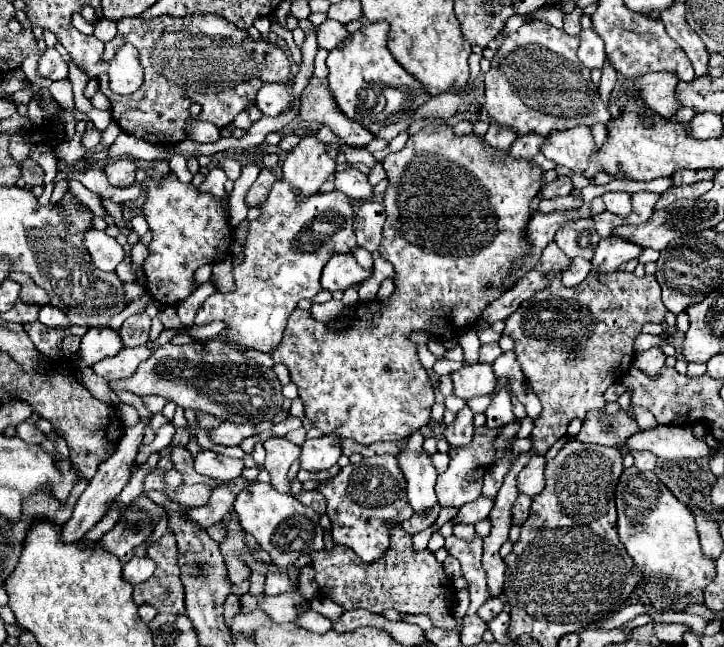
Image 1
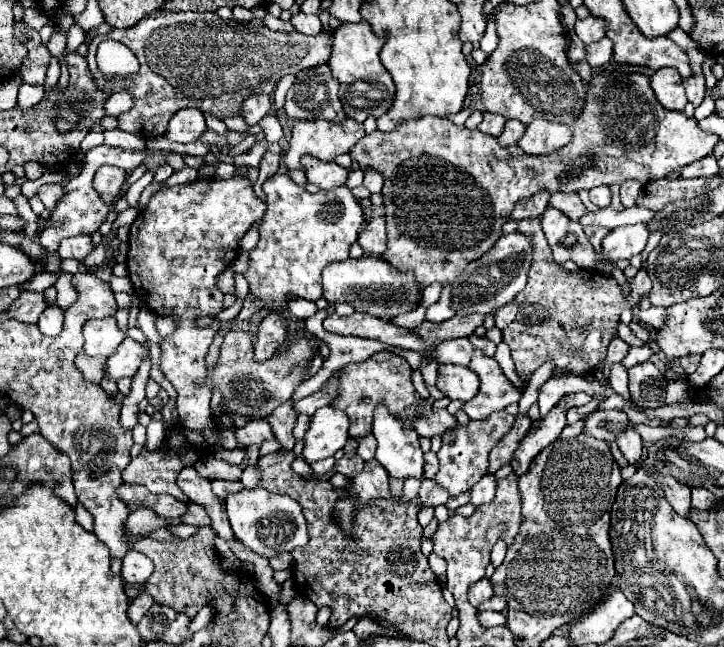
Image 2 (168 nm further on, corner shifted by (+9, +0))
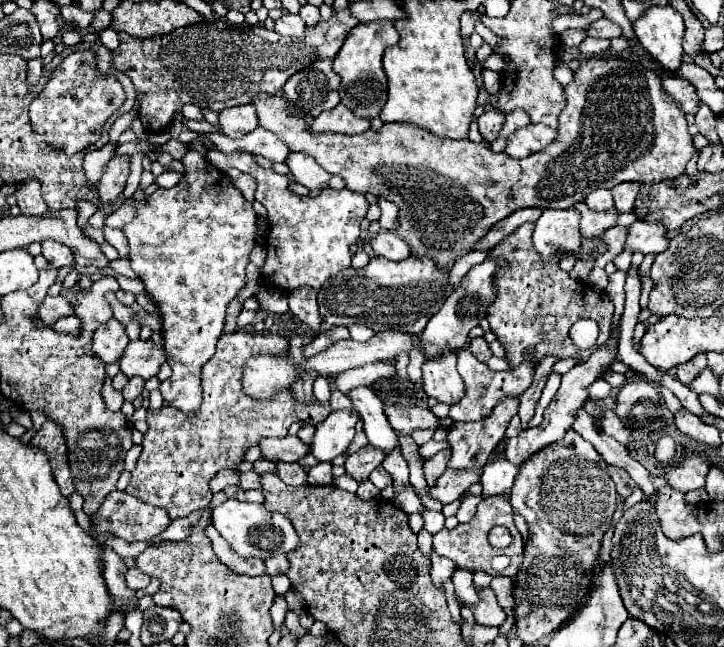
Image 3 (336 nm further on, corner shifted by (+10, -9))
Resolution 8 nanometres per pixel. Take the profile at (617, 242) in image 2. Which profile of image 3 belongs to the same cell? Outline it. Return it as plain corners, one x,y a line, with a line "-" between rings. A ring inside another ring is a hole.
635,221
629,231
627,231
627,241
625,241
625,249
629,249
631,253
639,251
643,255
649,253
661,253
667,249
669,241
665,237
665,227
657,225
657,223
645,223
645,221

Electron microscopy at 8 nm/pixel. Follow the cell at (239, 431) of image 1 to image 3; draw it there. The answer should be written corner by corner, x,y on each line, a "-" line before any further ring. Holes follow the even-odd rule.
283,437
283,439
261,439
259,449
263,459
267,461
297,461
305,453
309,453
309,447
301,443
299,437

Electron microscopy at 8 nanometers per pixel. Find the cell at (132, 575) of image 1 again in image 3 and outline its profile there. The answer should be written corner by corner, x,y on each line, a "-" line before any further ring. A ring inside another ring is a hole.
137,567
127,571
127,587
133,589
133,591
135,591
135,589
145,589
145,587
149,585
149,581
151,581
151,579
149,579
141,569
137,569

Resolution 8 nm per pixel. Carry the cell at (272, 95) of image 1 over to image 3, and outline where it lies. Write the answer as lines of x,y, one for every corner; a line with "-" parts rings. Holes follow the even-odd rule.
241,105
241,107
231,107
219,113
219,129
227,137
243,137
249,131
257,127
257,113
253,105

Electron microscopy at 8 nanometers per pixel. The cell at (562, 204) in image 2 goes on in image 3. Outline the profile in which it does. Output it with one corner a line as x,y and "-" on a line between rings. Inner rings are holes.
575,203
573,209
581,213
579,227
581,227
581,235
583,237
601,235
605,229
613,227
615,219
617,219
617,211
615,209
611,209
609,213
593,213
585,203

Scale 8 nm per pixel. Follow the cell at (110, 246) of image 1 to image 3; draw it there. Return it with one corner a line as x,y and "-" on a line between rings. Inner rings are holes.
43,241
41,245
43,245
43,251
41,251
41,253
43,253
45,259
51,261
57,269
59,269
59,267
71,267
71,265
75,265
73,251
71,251
69,247
65,247
65,245
57,243
57,241

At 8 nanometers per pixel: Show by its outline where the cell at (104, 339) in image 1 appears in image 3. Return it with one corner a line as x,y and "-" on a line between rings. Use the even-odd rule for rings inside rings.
109,319
105,325
95,329
91,339
91,351
103,363
115,363
121,357
127,343
129,337
125,333
125,327
117,319

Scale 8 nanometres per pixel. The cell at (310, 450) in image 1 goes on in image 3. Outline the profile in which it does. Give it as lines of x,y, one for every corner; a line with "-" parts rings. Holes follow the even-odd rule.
333,411
329,417
315,425
315,437
311,443
311,455
317,461
333,461
345,453
355,437
357,415
353,411

